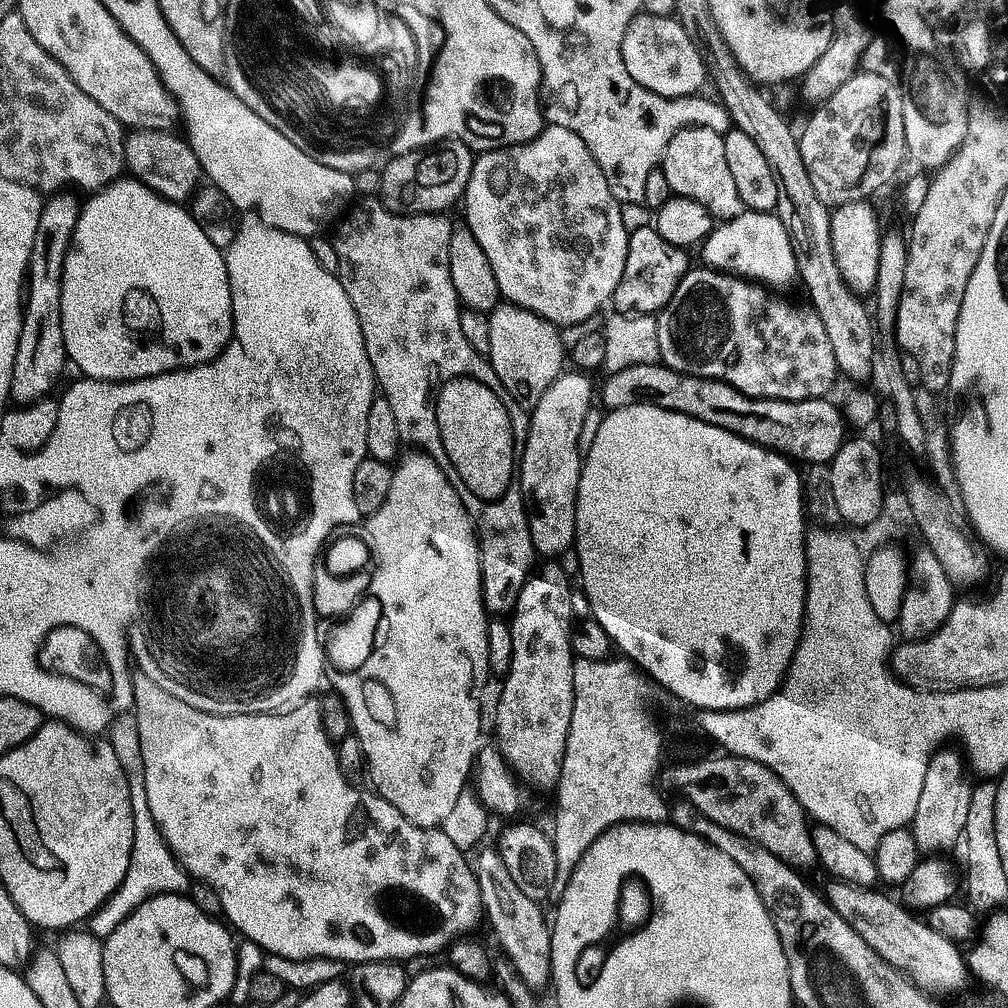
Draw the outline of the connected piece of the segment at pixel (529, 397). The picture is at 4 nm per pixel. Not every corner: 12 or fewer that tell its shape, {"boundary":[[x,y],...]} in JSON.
{"boundary":[[504,302],[489,363],[521,411],[566,368],[559,327]]}

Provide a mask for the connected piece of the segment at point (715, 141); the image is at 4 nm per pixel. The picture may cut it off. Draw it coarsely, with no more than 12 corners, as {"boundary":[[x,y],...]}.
{"boundary":[[684,128],[664,148],[669,193],[713,221],[746,211],[724,136]]}

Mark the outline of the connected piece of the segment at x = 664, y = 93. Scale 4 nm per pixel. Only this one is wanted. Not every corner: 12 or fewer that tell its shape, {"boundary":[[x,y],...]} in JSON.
{"boundary":[[636,16],[630,78],[667,100],[710,84],[701,45],[670,16]]}

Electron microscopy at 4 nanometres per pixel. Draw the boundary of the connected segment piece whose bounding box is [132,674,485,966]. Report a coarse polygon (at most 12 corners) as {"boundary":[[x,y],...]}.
{"boundary":[[132,696],[162,838],[262,953],[482,924],[475,867],[340,769],[318,709]]}

